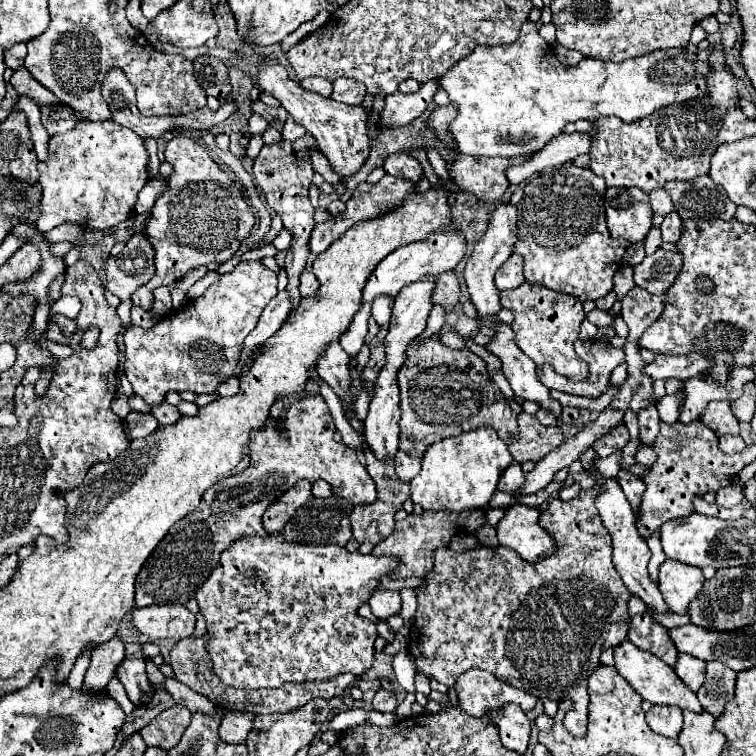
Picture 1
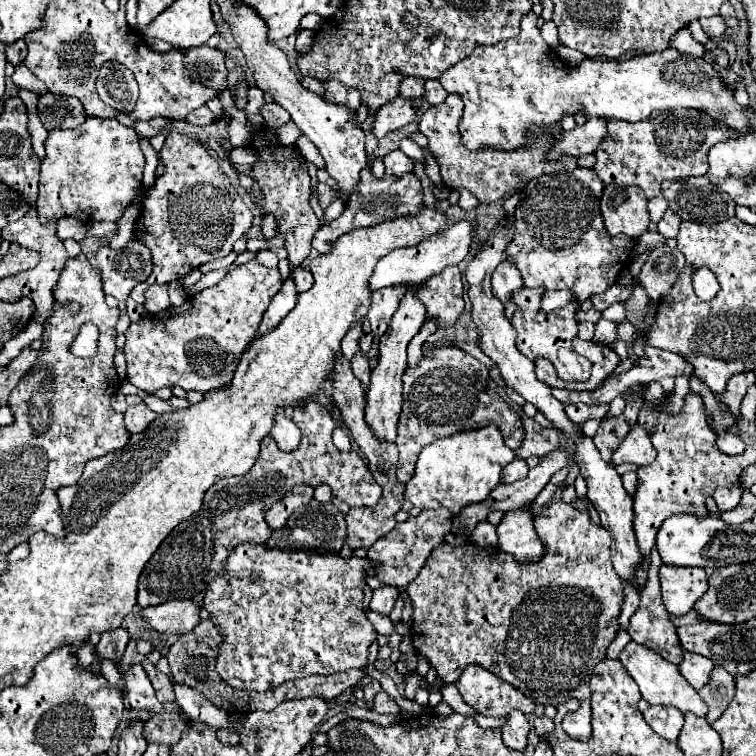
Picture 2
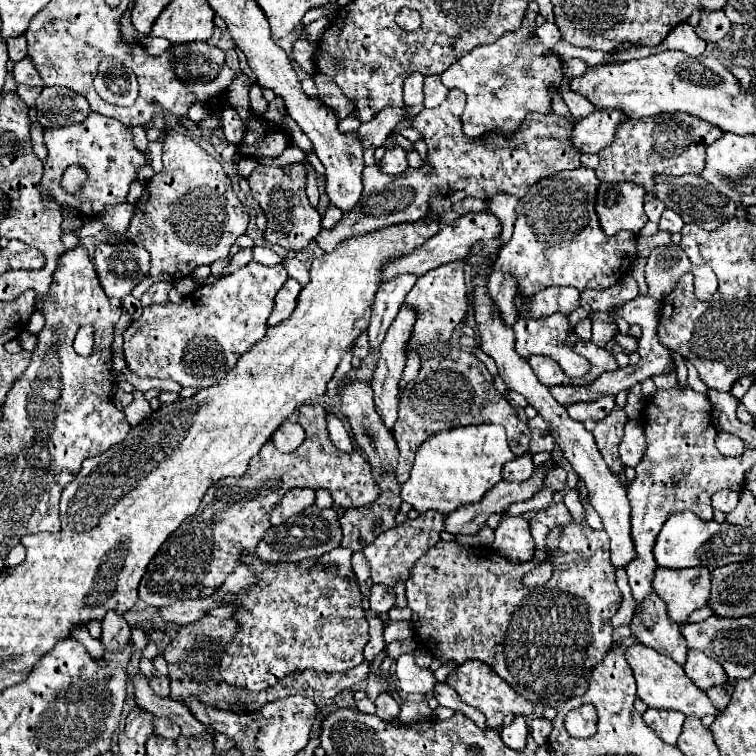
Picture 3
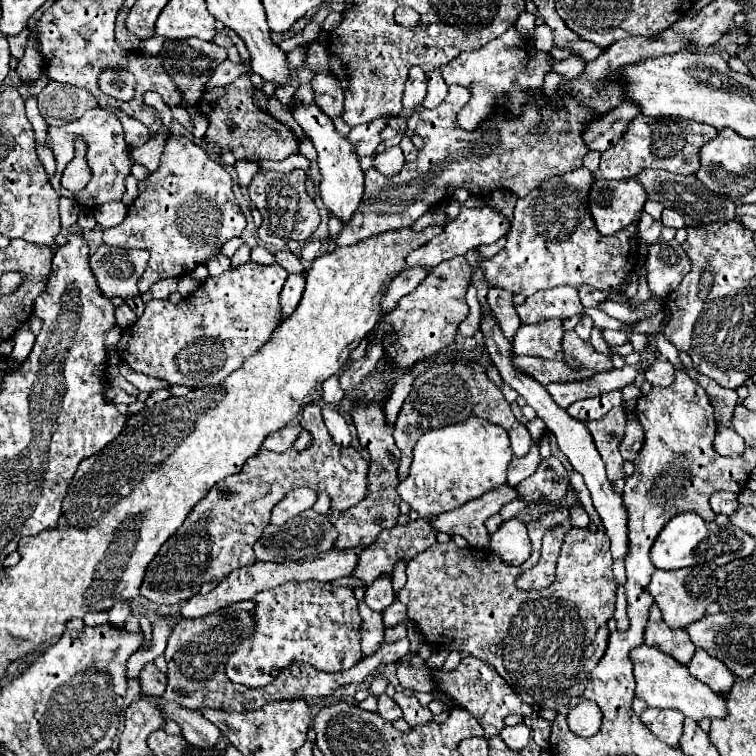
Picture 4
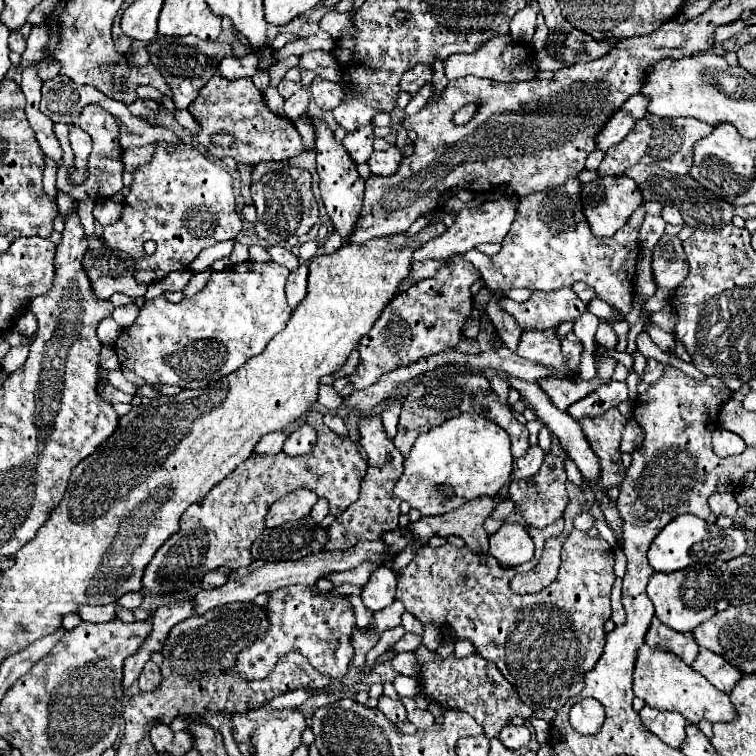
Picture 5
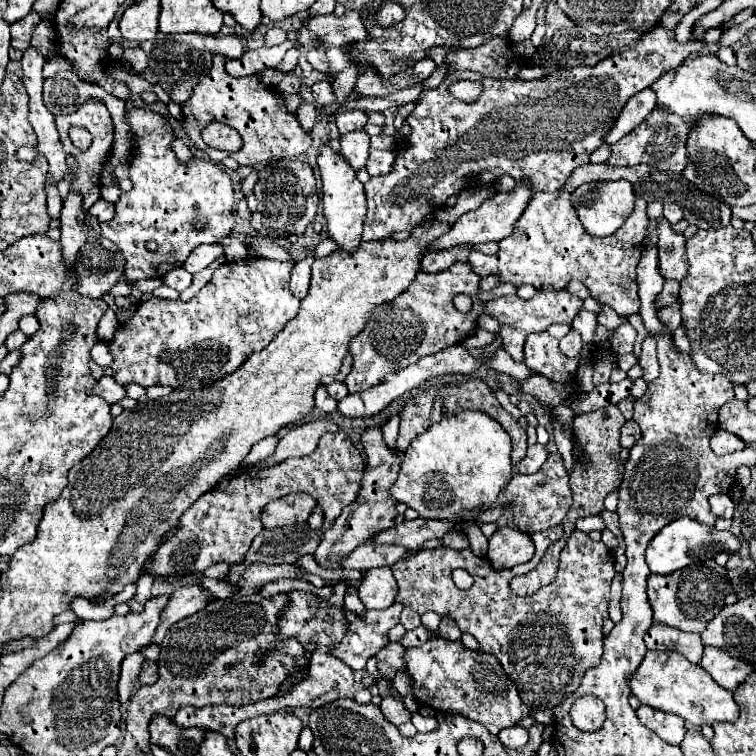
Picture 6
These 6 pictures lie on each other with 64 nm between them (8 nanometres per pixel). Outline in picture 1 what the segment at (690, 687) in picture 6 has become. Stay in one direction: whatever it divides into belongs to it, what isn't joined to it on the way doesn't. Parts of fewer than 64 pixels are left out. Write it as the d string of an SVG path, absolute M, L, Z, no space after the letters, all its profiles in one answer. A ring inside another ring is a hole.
M624 640L622 644L618 644L618 648L614 648L614 666L616 666L618 674L622 674L626 678L626 682L650 704L674 704L678 708L686 708L692 712L702 710L702 704L698 702L696 694L692 690L688 690L684 686L684 682L680 682L680 678L674 674L674 668L660 662L660 658L656 658L654 654L638 650L636 646L632 646L630 640Z

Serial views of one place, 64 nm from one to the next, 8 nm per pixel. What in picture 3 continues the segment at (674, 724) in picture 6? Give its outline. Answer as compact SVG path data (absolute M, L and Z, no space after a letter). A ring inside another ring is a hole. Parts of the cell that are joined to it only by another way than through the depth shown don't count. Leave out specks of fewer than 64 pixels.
M648 708L644 712L644 722L666 742L666 744L676 744L680 732L682 732L682 722L684 714L676 710L656 710Z

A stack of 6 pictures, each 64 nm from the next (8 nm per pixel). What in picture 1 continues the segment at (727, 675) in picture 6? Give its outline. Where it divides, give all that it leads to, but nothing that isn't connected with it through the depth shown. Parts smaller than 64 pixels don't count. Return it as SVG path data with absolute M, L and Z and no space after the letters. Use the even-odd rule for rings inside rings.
M678 654L678 662L674 666L674 672L678 674L678 678L692 690L696 692L702 682L704 682L704 668L706 662L700 658L692 658L688 654Z

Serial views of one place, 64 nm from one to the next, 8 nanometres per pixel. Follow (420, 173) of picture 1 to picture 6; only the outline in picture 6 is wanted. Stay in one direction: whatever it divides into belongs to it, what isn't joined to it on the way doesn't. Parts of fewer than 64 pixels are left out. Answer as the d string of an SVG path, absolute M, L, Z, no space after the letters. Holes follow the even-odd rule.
M370 150L370 158L366 162L366 168L368 168L368 174L370 176L382 176L382 174L388 174L394 166L394 160L396 160L396 154L392 150Z

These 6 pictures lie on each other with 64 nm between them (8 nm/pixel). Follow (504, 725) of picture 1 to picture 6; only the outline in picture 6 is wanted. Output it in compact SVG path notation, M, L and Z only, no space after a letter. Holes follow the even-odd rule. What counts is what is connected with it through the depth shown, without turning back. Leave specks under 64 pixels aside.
M516 724L516 726L510 726L510 728L500 730L498 738L500 738L500 742L502 742L506 748L518 750L518 748L522 748L522 746L528 742L528 730Z

